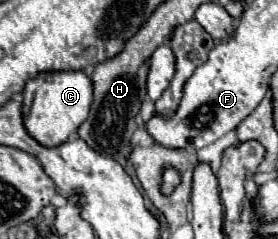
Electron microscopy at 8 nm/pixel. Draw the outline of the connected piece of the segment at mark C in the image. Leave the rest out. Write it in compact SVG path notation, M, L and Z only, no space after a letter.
M53 72L39 74L29 80L23 90L23 124L29 136L45 148L55 148L57 144L65 144L69 136L73 136L81 122L89 116L89 108L93 102L93 82L85 76L85 72Z

